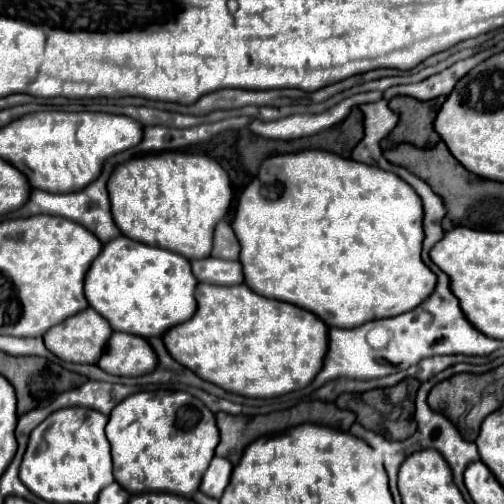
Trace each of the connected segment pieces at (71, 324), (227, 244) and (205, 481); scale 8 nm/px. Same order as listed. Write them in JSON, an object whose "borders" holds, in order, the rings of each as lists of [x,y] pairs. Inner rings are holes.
{"borders":[[[[92,307],[64,319],[44,335],[44,345],[62,361],[72,363],[96,363],[100,359],[104,343],[112,335],[108,321]]],[[[220,221],[214,231],[214,247],[210,255],[216,255],[220,259],[238,259],[240,245],[236,241],[236,235],[232,227],[226,221]]],[[[214,457],[208,471],[202,477],[200,491],[210,495],[210,497],[220,499],[226,485],[230,483],[230,475],[232,475],[232,463],[228,459],[224,459],[224,457]]]]}

